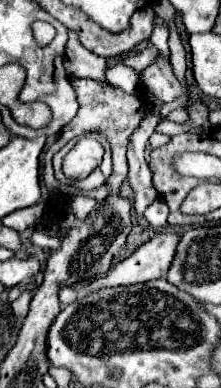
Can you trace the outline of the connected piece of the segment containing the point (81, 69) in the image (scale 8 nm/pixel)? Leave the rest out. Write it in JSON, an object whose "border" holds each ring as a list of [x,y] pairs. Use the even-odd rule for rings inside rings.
{"border":[[[69,30],[67,40],[67,54],[65,54],[65,70],[69,78],[93,78],[99,82],[105,82],[105,58],[99,58],[97,54],[89,52],[81,46],[79,36]]]}

